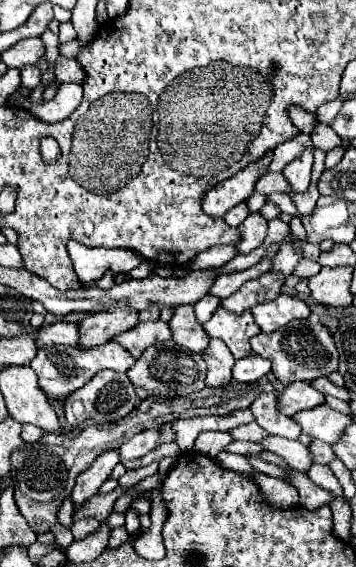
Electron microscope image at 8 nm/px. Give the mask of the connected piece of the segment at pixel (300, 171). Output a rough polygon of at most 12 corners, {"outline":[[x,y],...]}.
{"outline":[[313,150],[283,168],[295,192],[309,188]]}

